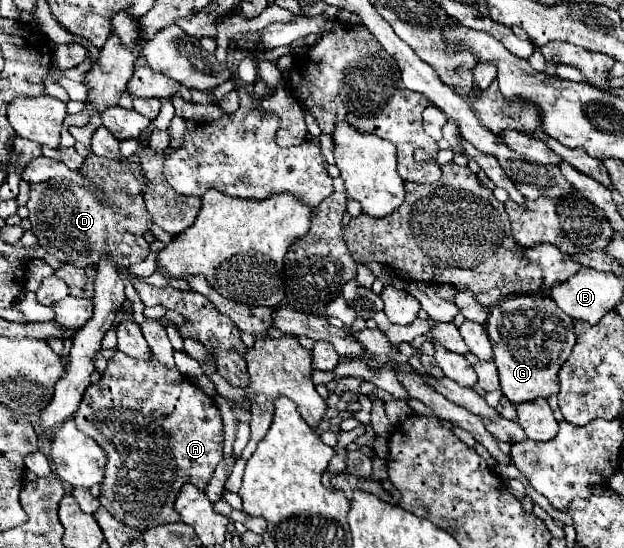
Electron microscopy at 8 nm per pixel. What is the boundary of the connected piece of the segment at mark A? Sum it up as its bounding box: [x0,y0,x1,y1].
[73,351,223,531]

